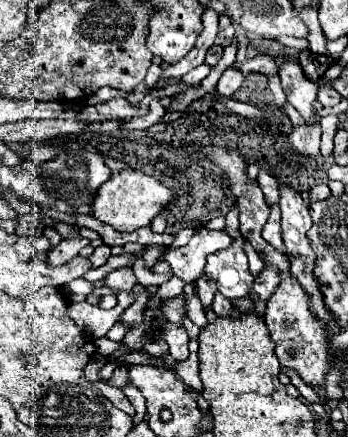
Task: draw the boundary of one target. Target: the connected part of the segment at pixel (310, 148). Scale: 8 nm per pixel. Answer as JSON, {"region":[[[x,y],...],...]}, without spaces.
{"region":[[[301,125],[293,127],[293,133],[289,135],[289,145],[295,153],[303,157],[317,159],[319,153],[319,141],[321,141],[321,129],[319,125]]]}

